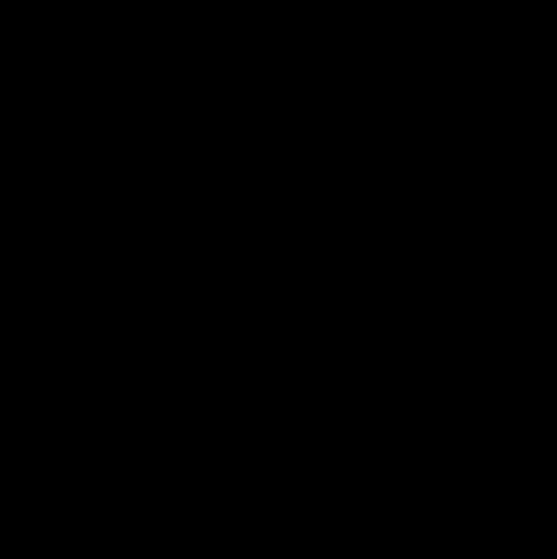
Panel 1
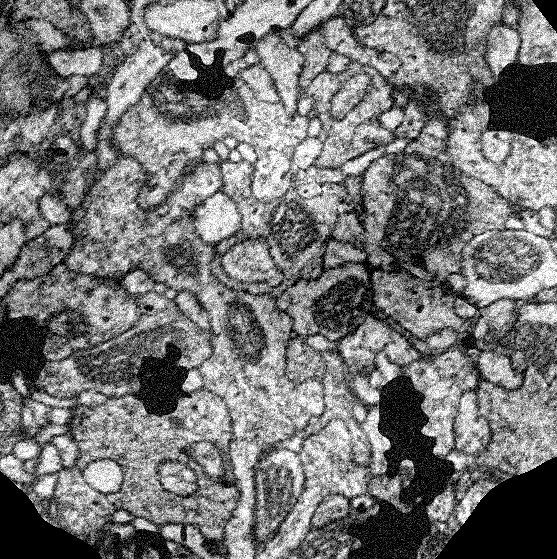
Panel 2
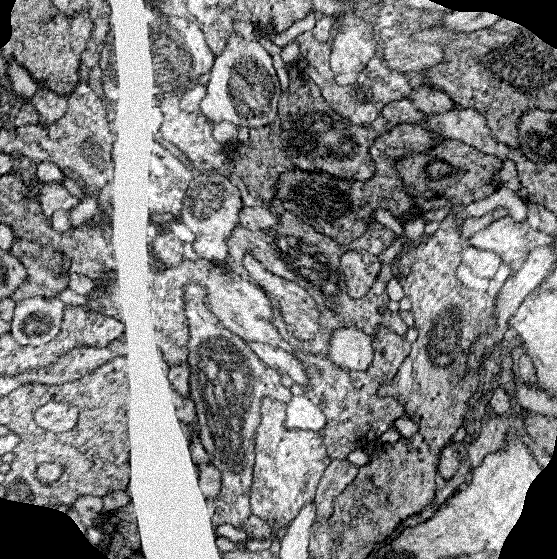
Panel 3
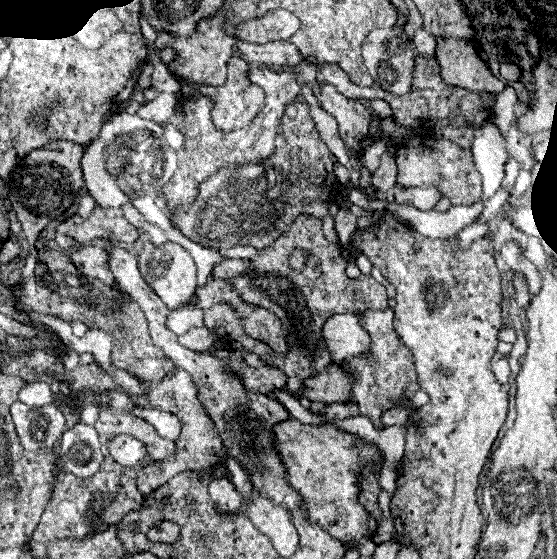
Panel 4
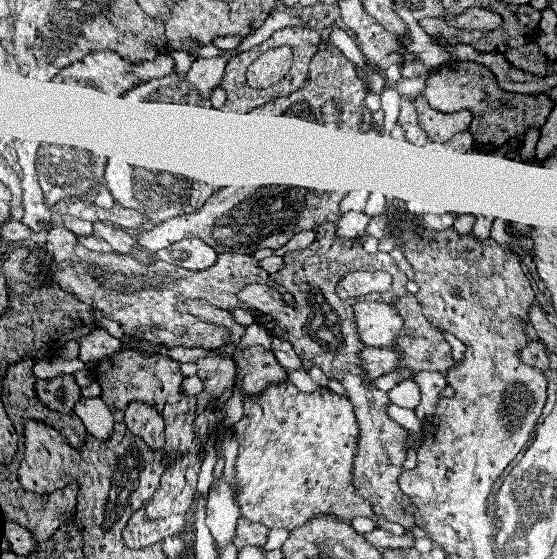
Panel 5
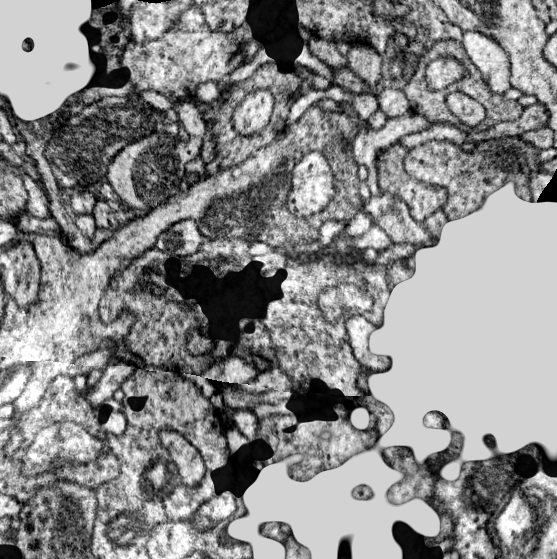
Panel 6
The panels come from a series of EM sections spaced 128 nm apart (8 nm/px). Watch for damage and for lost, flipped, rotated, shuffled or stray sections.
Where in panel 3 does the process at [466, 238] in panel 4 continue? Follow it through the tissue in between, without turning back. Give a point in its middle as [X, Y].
[540, 319]

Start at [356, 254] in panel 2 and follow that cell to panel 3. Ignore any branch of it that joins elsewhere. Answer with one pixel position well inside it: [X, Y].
[256, 219]

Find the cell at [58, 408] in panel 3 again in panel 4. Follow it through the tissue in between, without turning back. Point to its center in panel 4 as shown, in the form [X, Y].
[164, 533]

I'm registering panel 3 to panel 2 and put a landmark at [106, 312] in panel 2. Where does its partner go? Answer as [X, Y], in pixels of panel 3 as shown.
[279, 435]

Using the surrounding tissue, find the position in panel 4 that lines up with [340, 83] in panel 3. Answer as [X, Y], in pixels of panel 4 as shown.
[211, 90]

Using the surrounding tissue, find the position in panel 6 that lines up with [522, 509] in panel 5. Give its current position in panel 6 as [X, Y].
[533, 516]

